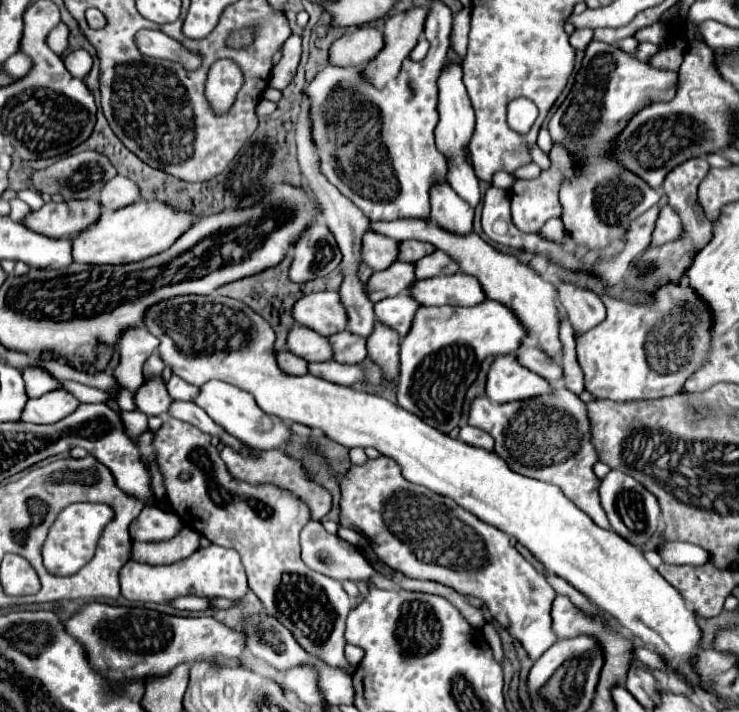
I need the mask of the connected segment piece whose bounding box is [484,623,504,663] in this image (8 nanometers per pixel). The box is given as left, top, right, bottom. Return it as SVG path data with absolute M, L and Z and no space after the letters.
M486 623L484 633L486 633L486 641L488 641L488 645L492 647L494 659L496 659L498 663L502 663L502 659L504 659L504 653L502 653L502 641L500 641L500 635L498 635L494 623Z

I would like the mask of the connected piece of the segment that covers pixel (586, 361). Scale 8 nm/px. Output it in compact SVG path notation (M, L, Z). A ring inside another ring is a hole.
M682 279L680 283L676 285L662 285L658 287L650 299L652 301L646 301L646 303L630 303L626 299L620 299L620 297L612 297L612 295L602 295L600 297L602 303L606 305L606 319L602 323L598 323L596 327L592 327L590 331L578 335L576 339L576 351L578 351L578 361L580 361L580 367L586 375L586 389L596 397L596 399L612 399L612 401L634 401L634 399L654 399L654 397L668 397L668 395L674 395L674 393L680 393L686 379L690 377L690 373L698 371L698 367L702 367L706 363L706 357L710 353L710 335L712 335L712 329L710 325L714 325L714 319L712 319L712 311L708 309L708 305L700 299L700 295Z

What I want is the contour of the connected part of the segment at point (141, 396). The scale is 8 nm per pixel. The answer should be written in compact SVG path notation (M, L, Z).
M150 377L134 393L134 403L138 411L152 417L164 413L170 407L172 397L166 393L166 383L162 377Z

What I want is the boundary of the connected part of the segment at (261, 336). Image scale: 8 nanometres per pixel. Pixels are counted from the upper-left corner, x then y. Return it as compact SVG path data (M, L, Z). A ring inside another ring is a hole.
M206 295L206 297L174 297L174 299L170 299L170 301L162 301L162 303L158 303L158 305L154 305L154 309L150 309L150 313L146 313L146 329L150 329L150 333L154 333L158 339L160 339L160 347L158 347L158 351L160 351L160 355L162 355L162 359L164 359L164 363L166 365L170 365L172 367L172 371L174 371L174 375L180 375L182 379L186 379L186 381L190 381L192 385L196 385L196 387L200 387L200 385L204 385L206 381L210 381L210 379L220 379L220 381L226 381L226 383L230 383L230 385L234 385L234 387L238 387L238 389L244 389L244 391L248 391L252 397L254 397L254 401L256 401L256 405L264 411L264 413L270 413L270 415L276 415L276 417L282 417L284 421L296 421L296 423L302 423L302 425L306 425L306 427L310 427L310 429L320 429L320 431L324 431L324 435L328 437L328 439L332 439L332 441L336 441L336 443L340 443L340 445L344 445L344 447L362 447L362 449L366 449L366 447L374 447L376 451L380 451L382 455L386 455L386 457L390 457L390 459L394 459L398 465L400 465L400 469L402 469L402 475L404 475L404 479L408 479L410 483L416 483L416 485L422 485L422 487L426 487L426 489L430 489L430 491L434 491L434 493L440 493L440 495L444 495L444 497L448 497L448 499L452 499L452 501L456 501L462 509L466 509L466 511L470 511L472 515L476 515L480 521L484 521L484 523L488 523L488 525L492 525L492 527L496 527L496 529L500 529L500 531L504 531L506 535L510 535L510 537L514 537L520 545L524 545L544 567L546 567L546 571L548 573L552 573L552 575L558 575L558 577L562 577L564 581L568 581L570 585L574 585L580 593L584 593L598 609L602 609L604 613L608 613L614 621L618 621L632 637L636 637L636 639L640 639L644 645L652 645L658 653L660 653L660 657L666 661L666 665L674 665L674 659L676 657L680 657L680 661L678 661L678 665L676 665L676 669L678 671L690 671L692 675L696 675L696 671L694 671L694 661L696 661L696 651L700 649L700 641L702 641L702 629L698 627L698 623L696 623L696 615L694 615L694 611L688 607L688 603L682 599L682 595L666 581L666 579L662 579L660 577L660 573L644 559L644 553L636 547L636 545L630 545L626 539L622 539L622 537L618 537L618 533L614 533L612 529L602 529L602 527L598 527L584 511L580 511L564 493L562 493L562 489L558 489L556 485L550 485L550 483L544 483L544 481L538 481L538 479L530 479L530 477L524 477L524 475L518 475L518 473L514 473L508 465L506 465L506 461L502 461L502 457L498 457L496 453L486 453L484 449L478 449L478 447L472 447L472 445L466 445L466 443L462 443L460 439L450 439L448 435L444 435L444 433L440 433L438 429L434 429L434 427L430 427L430 425L426 425L424 421L420 421L418 417L414 417L414 413L408 413L406 409L402 409L402 407L398 407L398 405L394 405L394 403L390 403L390 401L386 401L386 399L382 399L382 397L376 397L376 395L370 395L370 393L364 393L364 391L358 391L358 389L354 389L354 387L342 387L342 385L334 385L334 383L330 383L330 381L324 381L324 379L318 379L318 377L314 377L314 375L304 375L304 377L294 377L294 375L288 375L288 373L284 373L280 367L278 367L278 363L276 363L276 349L274 349L274 341L276 341L276 333L274 333L274 329L270 327L270 323L264 319L264 317L260 317L258 313L254 313L248 305L244 305L242 301L236 301L236 299L230 299L230 297L222 297L222 295Z

